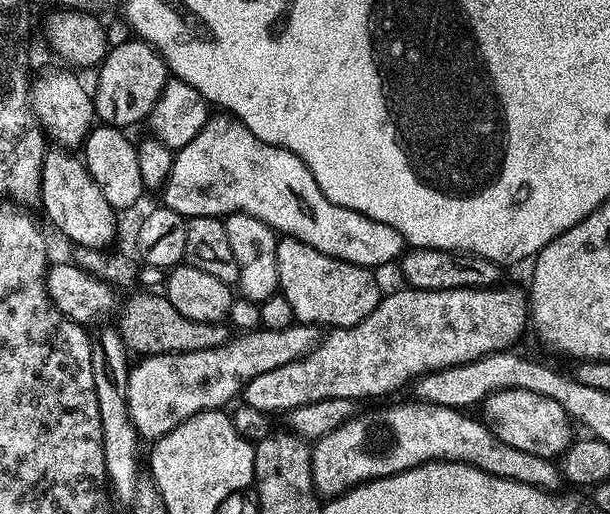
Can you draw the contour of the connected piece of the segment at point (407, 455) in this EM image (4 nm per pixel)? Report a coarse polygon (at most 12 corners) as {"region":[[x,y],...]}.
{"region":[[461,408],[359,412],[313,442],[319,498],[425,461],[551,491],[551,458]]}

